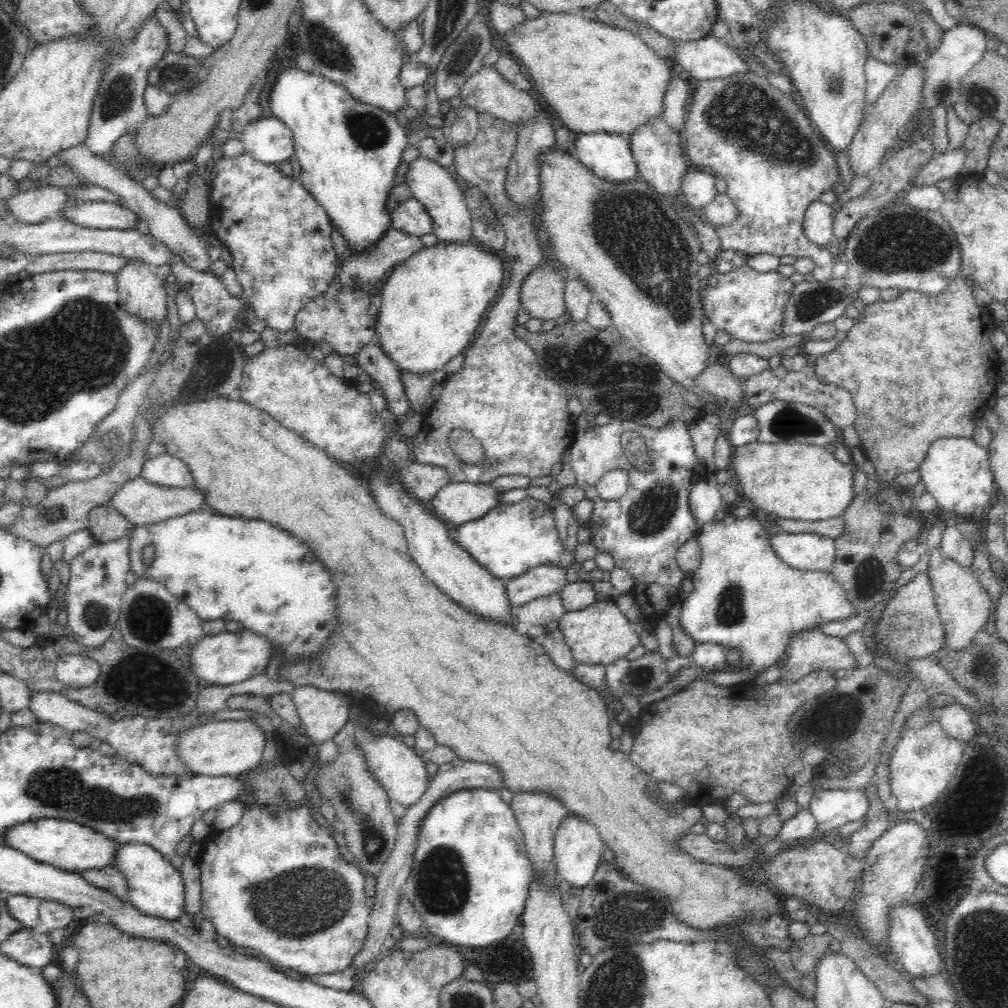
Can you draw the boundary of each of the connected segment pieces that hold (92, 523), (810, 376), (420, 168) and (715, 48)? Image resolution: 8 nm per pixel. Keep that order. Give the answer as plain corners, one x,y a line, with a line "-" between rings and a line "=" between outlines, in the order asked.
106,505
94,507
90,511
88,526
96,542
113,541
126,535
130,536
135,527
132,522
=
812,362
799,371
789,371
782,366
774,370
768,368
743,381
742,388
744,400
752,408
771,401
782,401
816,408
836,428
843,429
846,426
852,426
856,421
857,413
852,395
846,392
846,389
842,389
842,387
820,382
814,374
814,364
=
416,157
408,164
404,184
408,187
410,196
422,203
424,209
428,211
428,215
432,219
431,232
434,232
436,238
458,244
470,241
472,225
464,195
455,183
454,177
441,164
426,157
=
711,34
698,40
676,41
674,54
670,54
669,62
679,63
689,76
696,80
724,78
739,73
748,73
740,51
730,49
723,39

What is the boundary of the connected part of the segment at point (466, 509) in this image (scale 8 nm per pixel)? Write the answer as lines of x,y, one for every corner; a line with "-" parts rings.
450,482
434,494
430,510
440,520
462,524
484,516
498,504
500,491
486,483

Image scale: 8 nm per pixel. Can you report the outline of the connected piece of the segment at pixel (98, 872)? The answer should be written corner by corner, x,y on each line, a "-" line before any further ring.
112,866
82,870
82,872
78,872
78,875
91,886
106,890
119,900
127,901
129,898
129,891
127,890
127,883
126,879
124,879
124,875

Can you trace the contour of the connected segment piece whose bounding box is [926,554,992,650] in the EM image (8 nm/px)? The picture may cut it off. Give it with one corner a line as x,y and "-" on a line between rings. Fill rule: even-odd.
944,554
938,566
928,567
926,570
934,593
935,604
942,620
946,638
945,644
949,649
962,650
966,648
978,631
982,631
988,616
990,616
990,597
976,579
969,567
962,566
950,560

